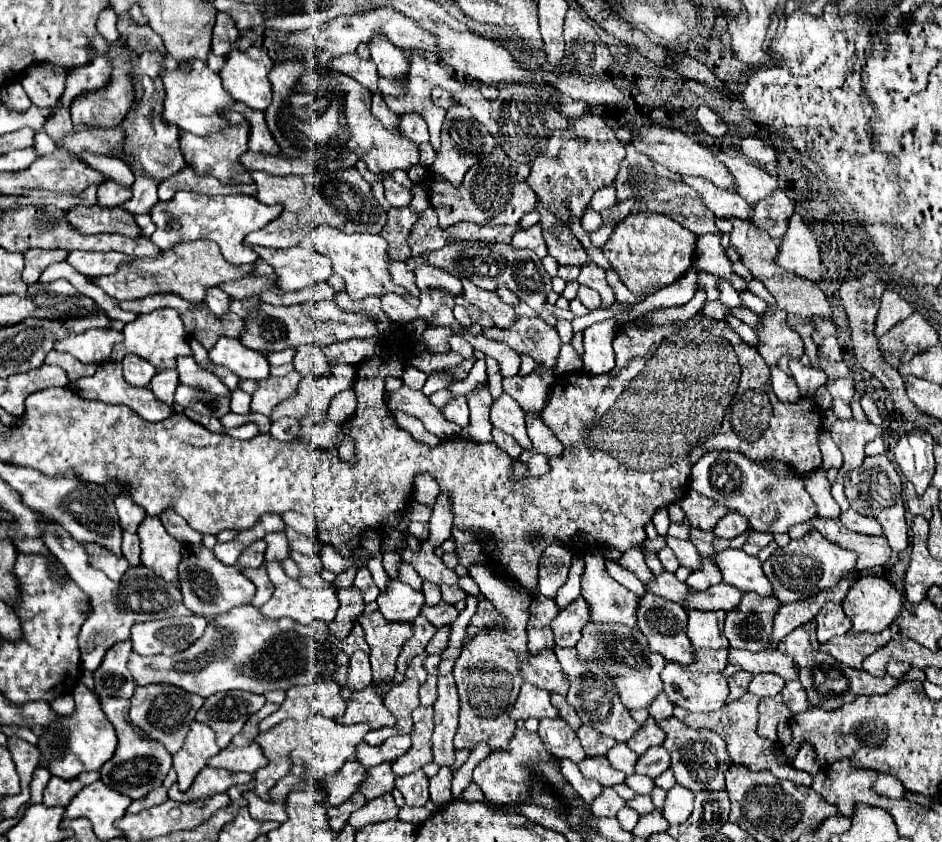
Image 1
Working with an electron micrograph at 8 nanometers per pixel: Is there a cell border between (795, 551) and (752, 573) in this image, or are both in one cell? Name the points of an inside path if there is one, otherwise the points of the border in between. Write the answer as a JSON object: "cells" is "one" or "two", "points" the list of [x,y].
{"cells":"two","points":[[763,563],[763,571],[766,575],[766,578],[768,578],[768,580],[772,583],[774,589],[774,597]]}

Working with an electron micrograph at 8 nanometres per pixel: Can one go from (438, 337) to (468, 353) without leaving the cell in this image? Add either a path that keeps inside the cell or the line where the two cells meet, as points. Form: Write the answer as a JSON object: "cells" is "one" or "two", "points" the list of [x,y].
{"cells":"two","points":[[451,351],[451,344],[449,343],[449,339],[451,338],[451,335],[454,334]]}

